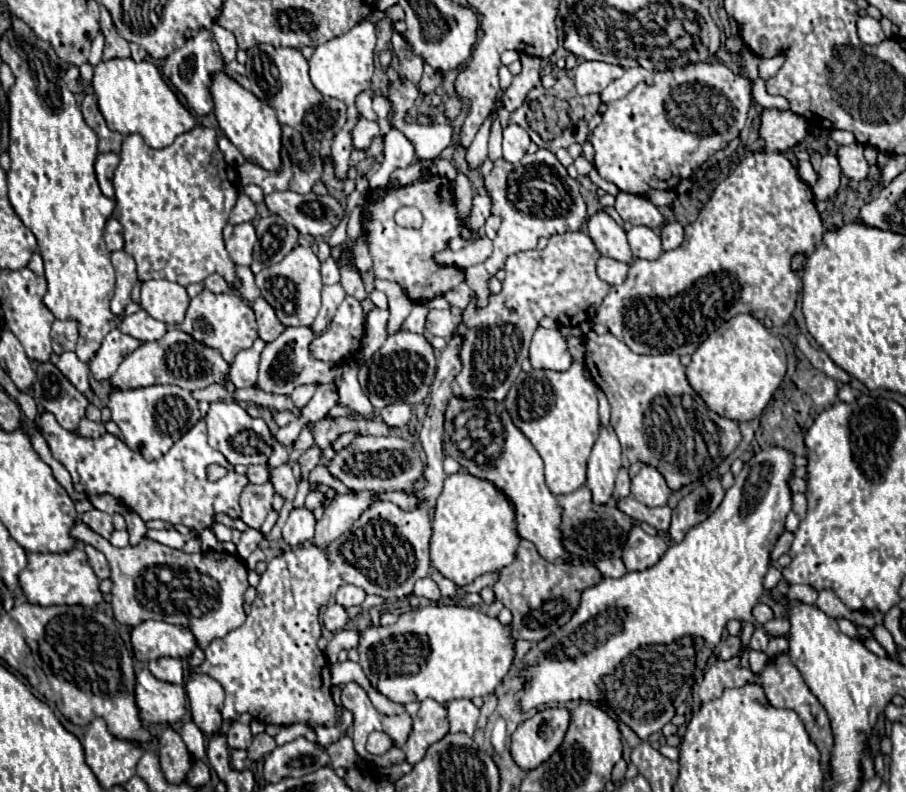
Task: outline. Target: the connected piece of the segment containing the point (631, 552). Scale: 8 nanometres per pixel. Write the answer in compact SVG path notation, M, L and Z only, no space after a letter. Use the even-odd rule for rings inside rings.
M636 524L622 550L622 560L628 570L646 570L664 556L666 548L660 536L650 536Z

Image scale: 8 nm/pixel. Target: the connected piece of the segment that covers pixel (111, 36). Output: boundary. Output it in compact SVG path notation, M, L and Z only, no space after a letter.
M100 6L100 26L102 34L106 38L106 46L104 46L104 60L112 60L112 58L130 58L130 46L124 38L120 38L120 34L116 32L116 28L112 26L112 18L110 13L104 6Z

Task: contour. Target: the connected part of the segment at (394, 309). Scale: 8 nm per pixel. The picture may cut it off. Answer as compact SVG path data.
M376 280L376 290L384 290L388 296L388 308L390 308L390 320L388 320L388 332L396 334L400 330L400 322L410 314L412 304L402 290L400 284L390 280Z

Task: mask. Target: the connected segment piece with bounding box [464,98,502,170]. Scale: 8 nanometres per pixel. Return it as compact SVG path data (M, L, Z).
M502 98L496 102L496 108L494 108L492 114L484 120L484 124L480 126L476 138L474 138L472 144L468 146L466 156L464 156L464 160L466 160L466 164L468 164L468 170L478 170L478 168L482 166L482 162L486 160L486 156L488 156L488 138L490 138L490 128L492 128L492 124L494 124L494 120L496 120L500 108L502 108Z

